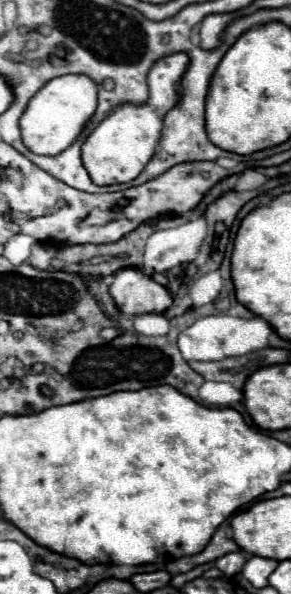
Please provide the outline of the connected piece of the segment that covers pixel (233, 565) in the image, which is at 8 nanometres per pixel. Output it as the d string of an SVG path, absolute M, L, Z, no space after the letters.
M228 553L228 555L220 557L220 559L216 559L216 567L218 567L218 569L222 571L222 575L226 575L226 577L236 577L236 575L240 575L244 563L246 563L246 559L244 559L242 553Z

